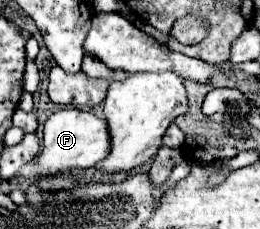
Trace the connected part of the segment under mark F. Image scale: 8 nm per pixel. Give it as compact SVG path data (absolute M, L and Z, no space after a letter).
M60 109L44 125L44 149L36 157L38 177L56 177L62 173L72 173L74 169L88 169L98 163L110 151L110 137L104 119L98 119L90 111L80 109Z

